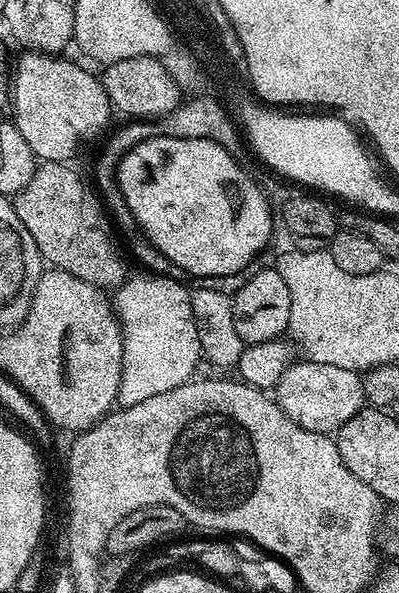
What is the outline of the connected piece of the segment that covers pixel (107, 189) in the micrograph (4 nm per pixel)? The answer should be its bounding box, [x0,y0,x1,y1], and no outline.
[95,96,249,217]

